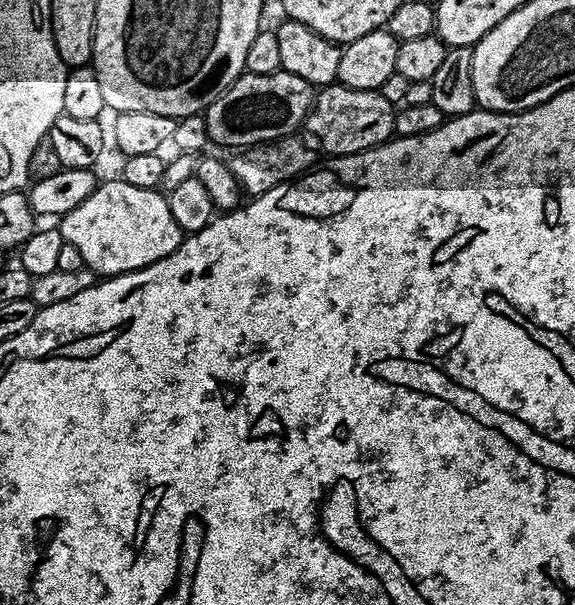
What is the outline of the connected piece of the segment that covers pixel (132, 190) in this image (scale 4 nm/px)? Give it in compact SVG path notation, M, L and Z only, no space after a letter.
M123 178L97 183L96 189L82 202L82 206L74 206L70 214L59 217L58 227L64 243L78 249L82 254L84 267L96 273L97 277L121 276L139 268L150 266L162 258L166 258L179 246L182 233L178 222L174 222L174 214L170 214L167 195L163 191L142 186L130 186Z

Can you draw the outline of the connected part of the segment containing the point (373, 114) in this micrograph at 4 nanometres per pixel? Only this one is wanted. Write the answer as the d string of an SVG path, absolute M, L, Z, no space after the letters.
M333 82L315 93L306 121L306 129L308 128L309 132L307 135L321 149L324 147L329 157L349 156L393 139L396 113L394 105L386 102L386 98L378 90L354 90L345 84Z

